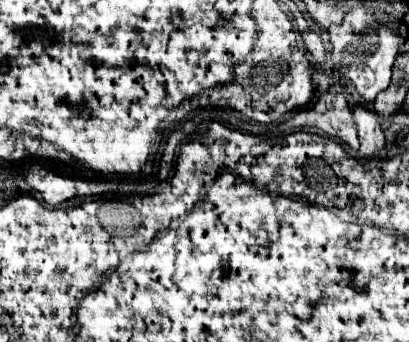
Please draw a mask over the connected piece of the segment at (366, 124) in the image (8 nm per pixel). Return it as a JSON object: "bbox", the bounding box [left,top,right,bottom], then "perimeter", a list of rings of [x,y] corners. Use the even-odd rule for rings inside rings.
{"bbox":[354,106,386,158],"perimeter":[[[364,106],[354,108],[354,120],[356,120],[356,132],[360,140],[360,158],[374,158],[386,144],[384,144],[384,132],[380,128],[378,116],[370,114]]]}

